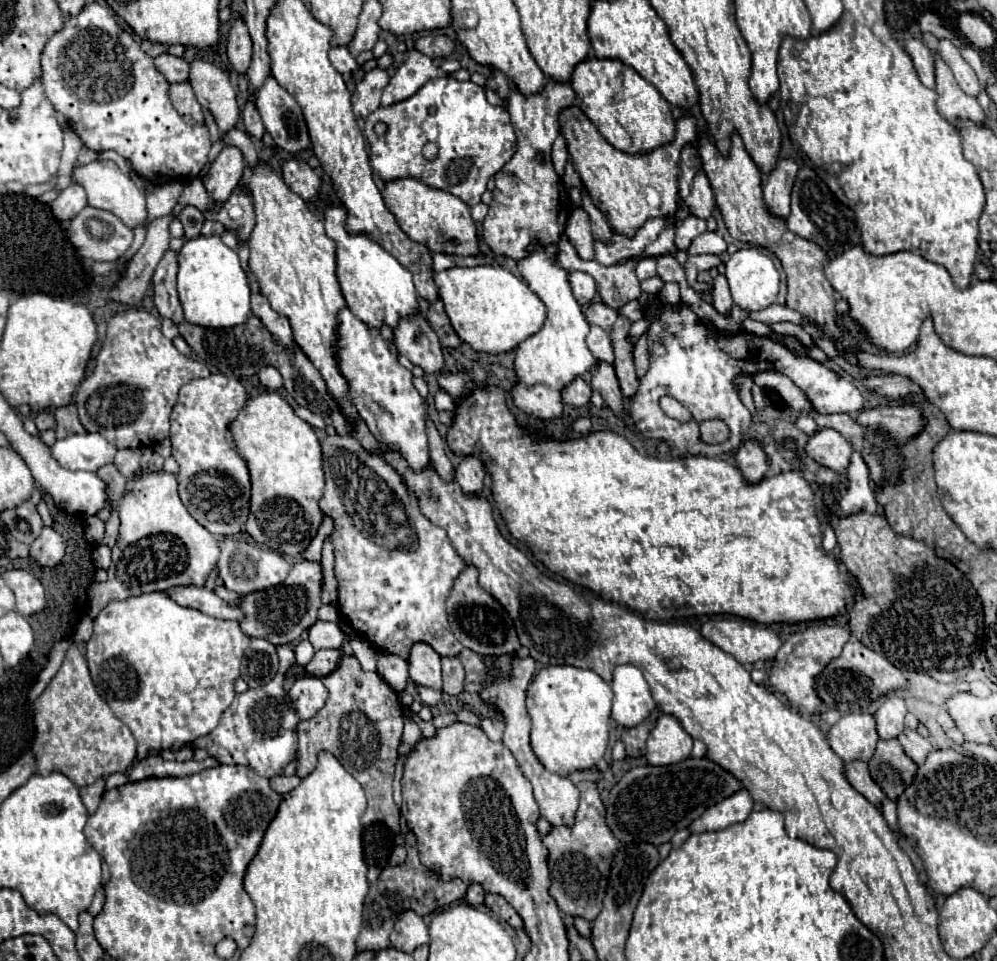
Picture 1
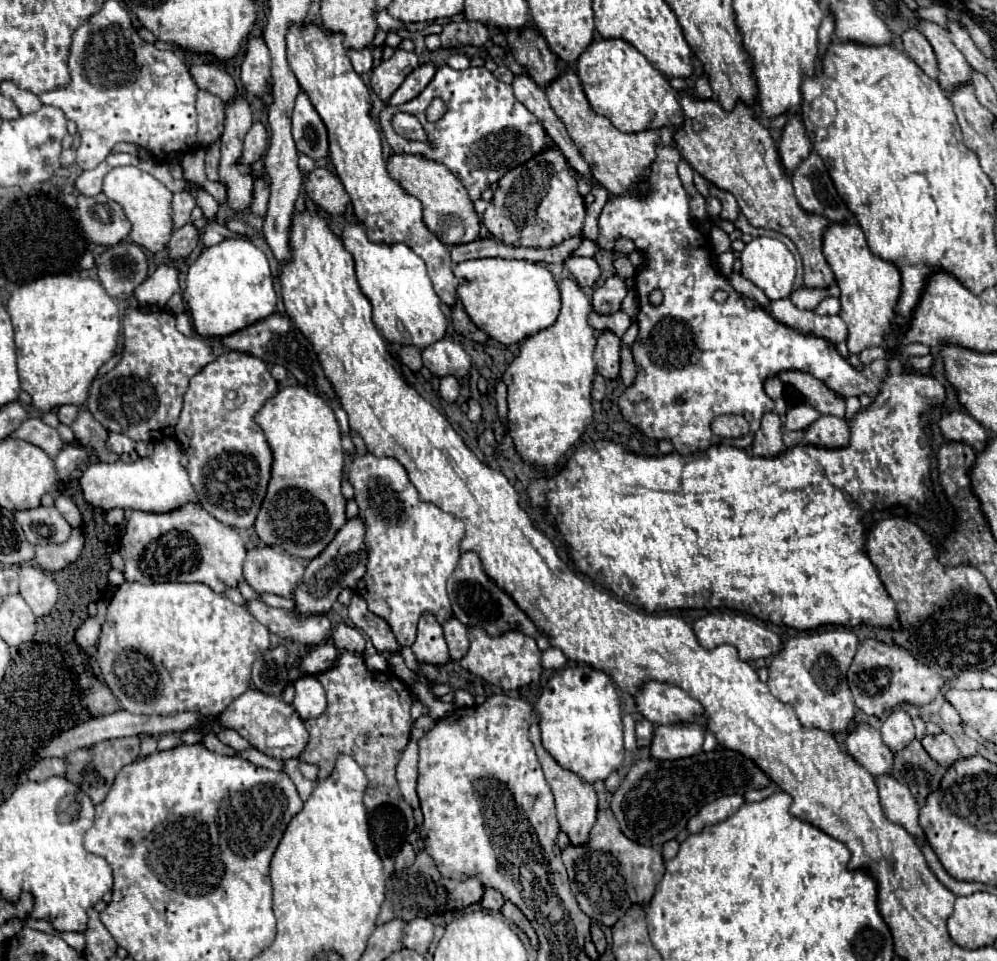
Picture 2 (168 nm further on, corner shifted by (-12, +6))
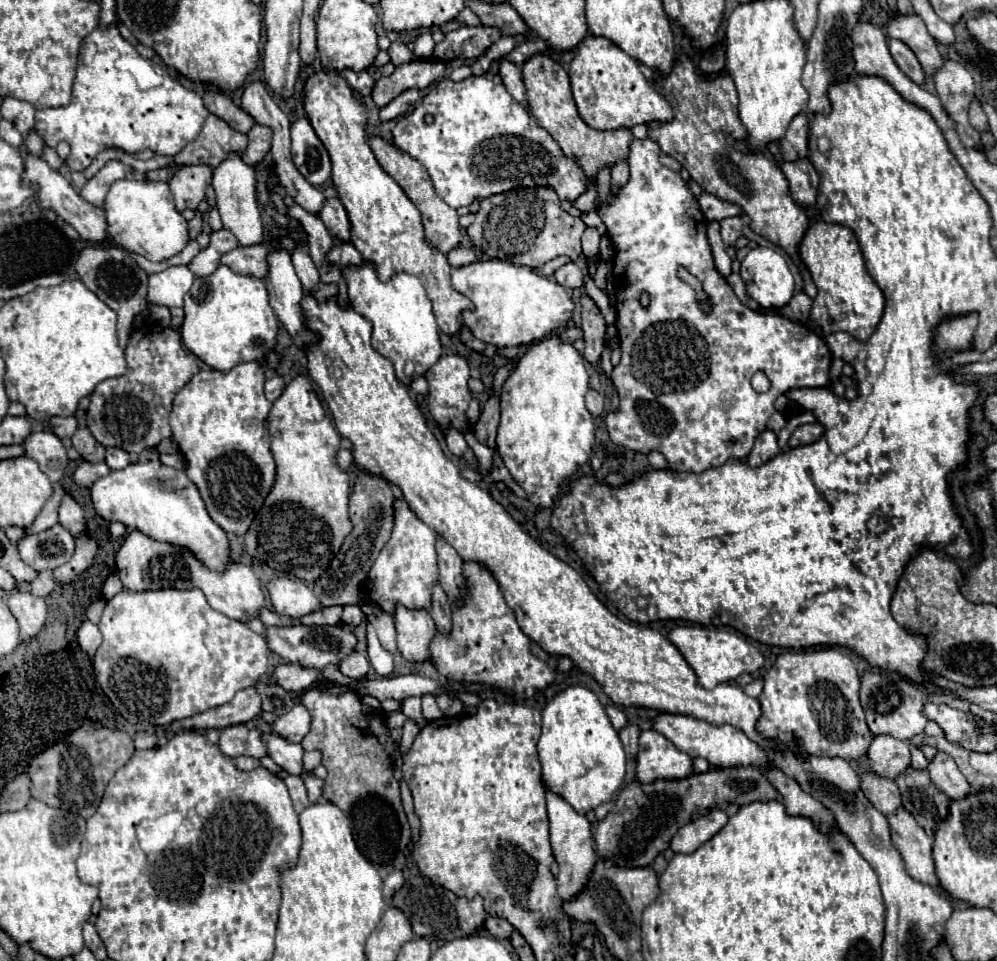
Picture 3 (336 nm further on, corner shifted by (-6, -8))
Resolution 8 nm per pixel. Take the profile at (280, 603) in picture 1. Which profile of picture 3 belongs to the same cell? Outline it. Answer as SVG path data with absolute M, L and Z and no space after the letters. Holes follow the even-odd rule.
M358 471L358 479L354 485L354 495L350 497L350 521L354 525L352 533L344 539L340 551L336 557L330 561L328 569L312 583L312 591L318 597L322 607L330 605L354 605L360 599L360 591L364 587L366 575L378 557L380 549L384 543L390 539L392 533L392 521L394 521L394 511L392 511L392 501L394 495L386 481L368 477L362 471Z

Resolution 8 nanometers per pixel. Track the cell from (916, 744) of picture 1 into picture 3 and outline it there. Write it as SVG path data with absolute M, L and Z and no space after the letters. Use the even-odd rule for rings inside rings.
M938 751L936 757L928 763L928 773L932 783L940 787L940 791L944 791L950 799L962 799L964 795L970 793L966 777L960 773L958 765L948 753Z

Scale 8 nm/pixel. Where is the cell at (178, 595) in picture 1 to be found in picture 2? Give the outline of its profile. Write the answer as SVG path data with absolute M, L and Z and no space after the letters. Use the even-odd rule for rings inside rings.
M248 601L248 611L264 623L274 635L292 639L302 645L322 643L332 631L332 623L326 615L296 615L286 609L274 609L262 601Z

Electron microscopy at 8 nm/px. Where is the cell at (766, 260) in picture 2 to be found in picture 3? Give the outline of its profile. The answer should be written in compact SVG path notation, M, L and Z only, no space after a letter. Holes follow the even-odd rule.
M754 247L740 263L746 293L762 307L780 309L794 293L792 273L780 253L770 247Z

